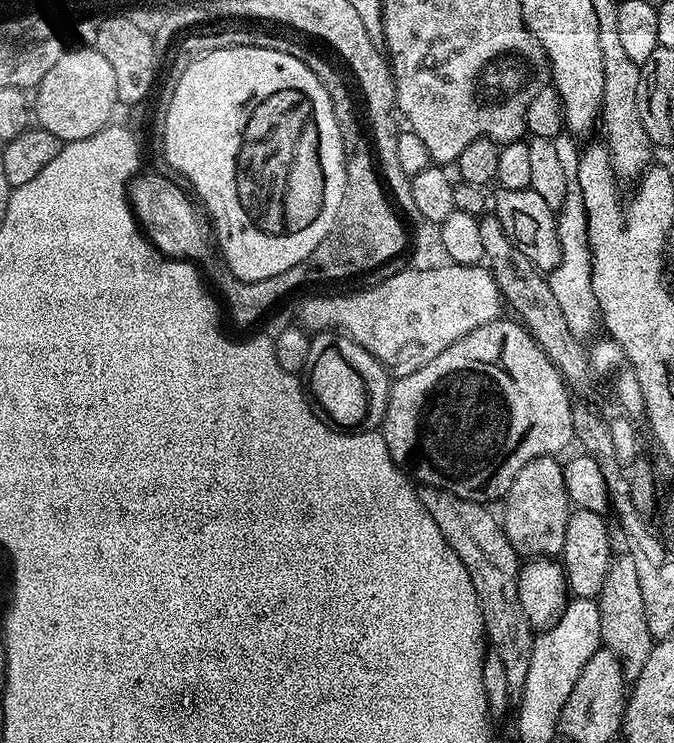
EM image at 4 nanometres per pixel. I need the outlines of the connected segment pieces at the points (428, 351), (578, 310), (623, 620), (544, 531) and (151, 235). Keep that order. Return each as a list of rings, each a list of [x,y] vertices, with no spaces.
[[[449,262],[434,270],[418,270],[411,266],[405,267],[405,272],[396,272],[393,276],[386,277],[381,284],[376,284],[373,288],[364,288],[361,292],[352,292],[349,296],[312,296],[300,308],[301,321],[299,320],[299,323],[312,334],[324,334],[329,330],[339,330],[354,342],[358,342],[371,356],[378,358],[380,365],[388,369],[393,377],[399,378],[406,374],[414,374],[414,370],[422,370],[422,366],[426,366],[426,362],[430,362],[430,358],[438,358],[438,354],[442,354],[442,350],[446,350],[446,346],[458,342],[458,338],[470,334],[470,330],[478,330],[478,326],[486,326],[490,322],[501,319],[500,304],[502,306],[499,286],[497,286],[494,276],[487,267],[480,264],[453,264]]]
[[[568,132],[560,133],[552,140],[569,185],[565,198],[558,209],[556,220],[562,258],[559,260],[558,266],[552,272],[547,273],[547,279],[551,291],[562,309],[570,332],[576,338],[586,340],[595,332],[596,328],[599,329],[600,319],[597,298],[594,297],[593,292],[594,257],[589,245],[588,212],[585,210],[585,199],[582,198],[580,185],[576,183],[581,151],[575,140],[577,139]]]
[[[619,526],[611,527],[609,532],[612,551],[617,556],[613,559],[611,568],[607,572],[606,582],[603,583],[600,595],[596,598],[599,606],[600,640],[603,647],[610,649],[620,660],[624,672],[635,676],[645,668],[654,639],[647,627],[644,600],[640,592],[634,560],[626,554],[627,536]]]
[[[539,456],[532,459],[518,470],[518,475],[511,483],[511,488],[504,499],[506,510],[502,512],[504,533],[514,546],[517,555],[524,558],[552,558],[561,555],[564,550],[566,522],[572,511],[572,503],[566,494],[564,469],[561,461],[553,456]]]
[[[151,170],[144,171],[128,181],[128,203],[132,206],[136,223],[163,256],[174,260],[200,262],[208,252],[208,240],[210,244],[210,224],[205,213],[187,191],[184,193],[175,184],[173,177],[163,177]]]

